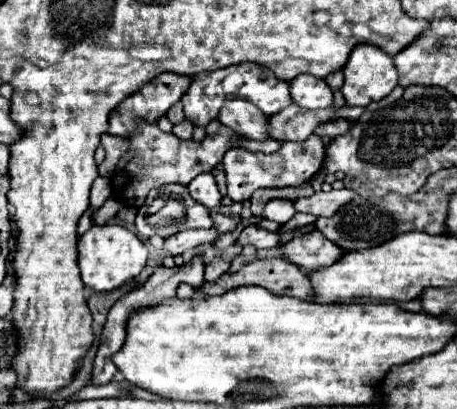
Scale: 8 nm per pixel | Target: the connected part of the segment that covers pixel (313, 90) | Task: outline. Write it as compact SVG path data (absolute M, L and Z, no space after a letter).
M300 74L290 82L290 94L294 104L304 110L320 110L332 106L332 90L322 78L312 74Z

